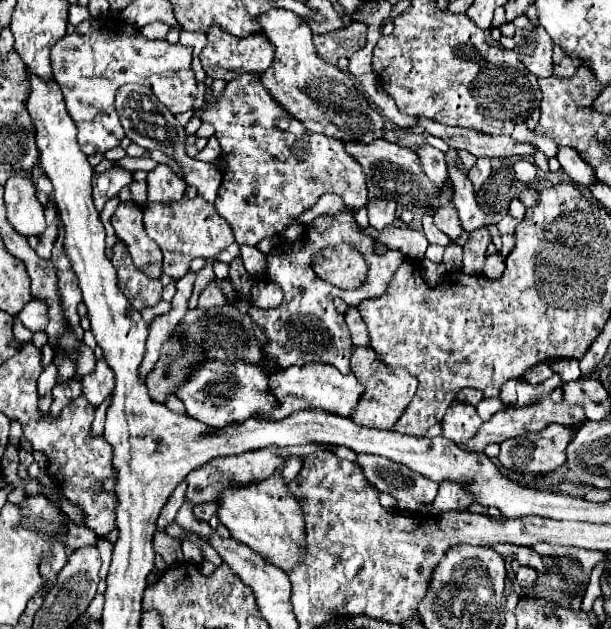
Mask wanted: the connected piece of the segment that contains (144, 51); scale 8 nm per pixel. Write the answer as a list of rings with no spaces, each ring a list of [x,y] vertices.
[[[119,18],[117,24],[93,24],[91,20],[81,22],[73,34],[63,36],[51,48],[51,68],[53,78],[57,80],[65,96],[67,112],[79,128],[77,138],[85,154],[103,154],[119,146],[125,138],[123,126],[115,112],[115,94],[123,84],[137,83],[151,88],[159,102],[165,104],[173,114],[193,110],[193,102],[197,96],[197,80],[191,70],[191,48],[185,48],[181,44],[169,44],[167,40],[147,40],[139,32],[139,28],[131,28],[131,24],[123,24],[123,20]]]

